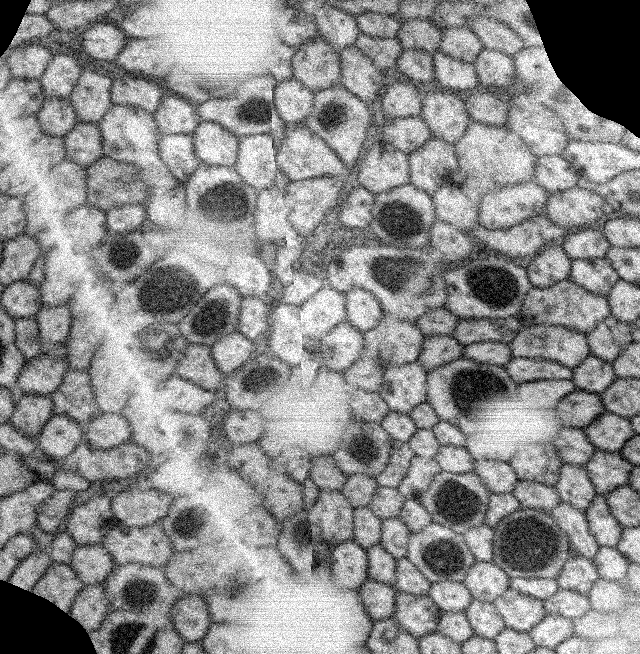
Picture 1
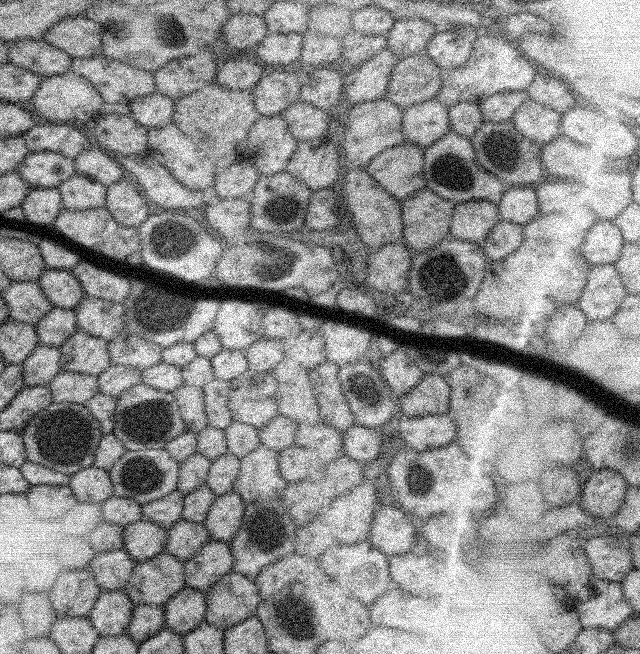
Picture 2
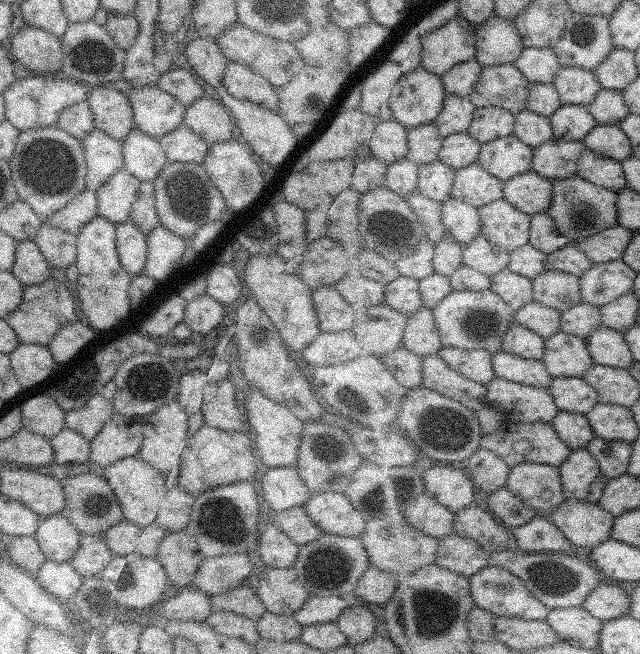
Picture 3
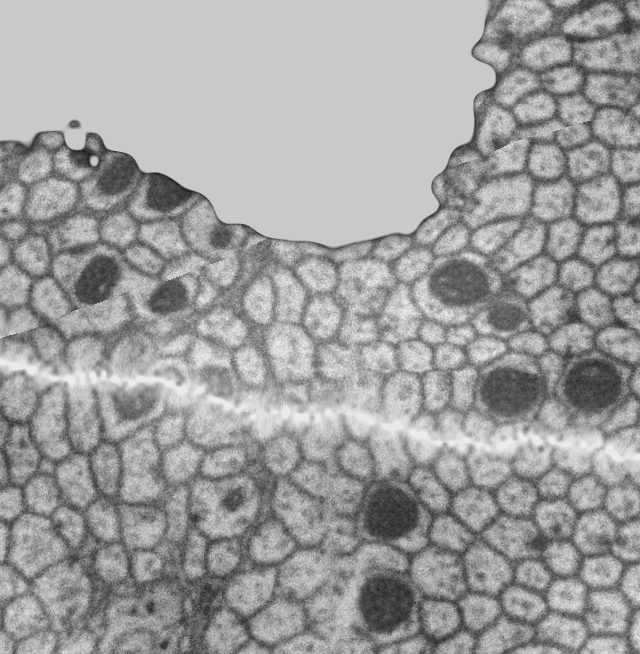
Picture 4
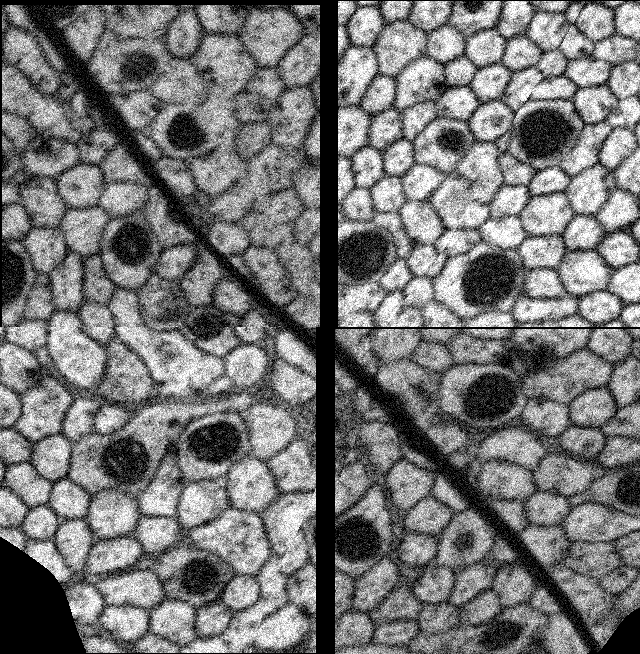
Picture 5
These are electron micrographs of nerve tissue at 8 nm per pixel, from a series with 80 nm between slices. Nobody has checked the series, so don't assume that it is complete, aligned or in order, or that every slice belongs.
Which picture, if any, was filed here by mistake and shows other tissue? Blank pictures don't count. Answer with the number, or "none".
none

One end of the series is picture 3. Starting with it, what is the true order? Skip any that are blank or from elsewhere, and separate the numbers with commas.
3, 5, 1, 2, 4

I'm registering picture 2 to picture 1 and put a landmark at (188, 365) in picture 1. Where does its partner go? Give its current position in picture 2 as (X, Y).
(437, 401)

